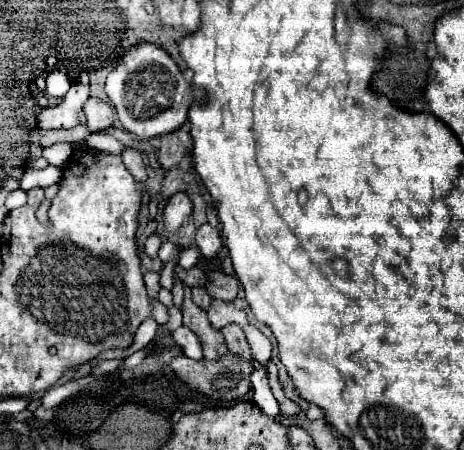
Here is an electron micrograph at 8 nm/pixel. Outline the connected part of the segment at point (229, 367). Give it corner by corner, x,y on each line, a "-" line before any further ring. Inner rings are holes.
183,354
175,356
171,360
171,368
173,372
177,374
177,378
187,384
191,390
195,392
201,392
203,396
211,398
211,400
241,400
249,390
251,390
251,380
249,380
249,374
253,370
253,362
245,362
241,360
239,356
235,354
225,354
223,358
219,358
217,362
211,362
211,360
191,360

